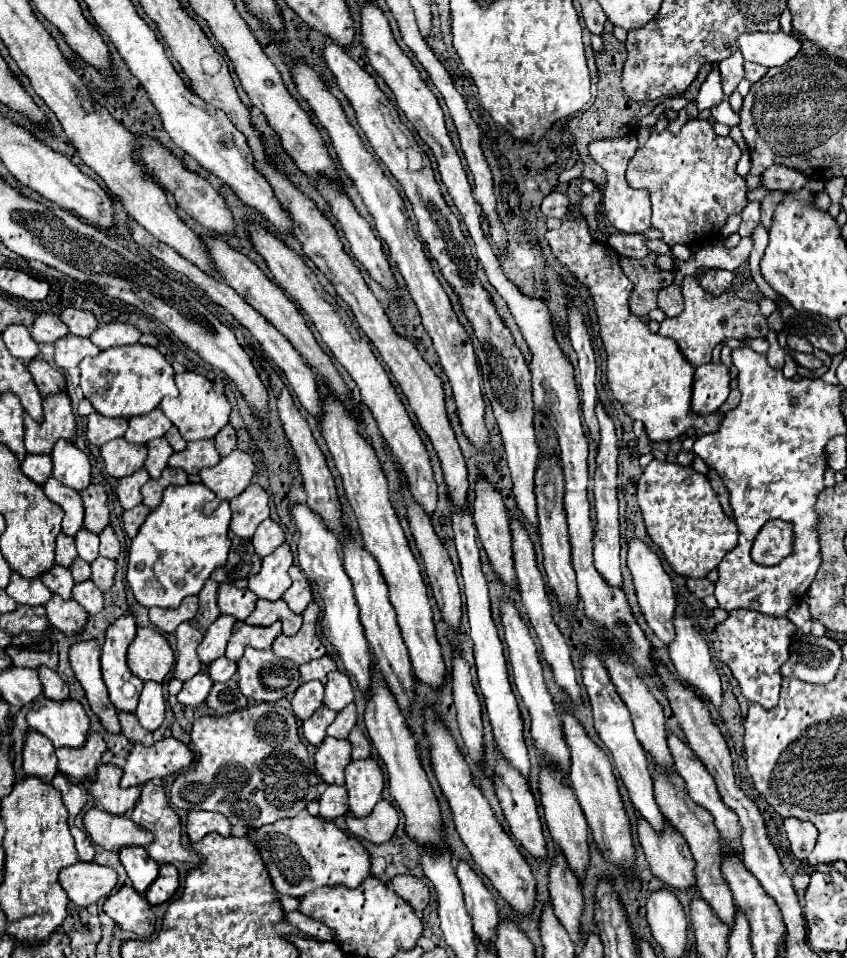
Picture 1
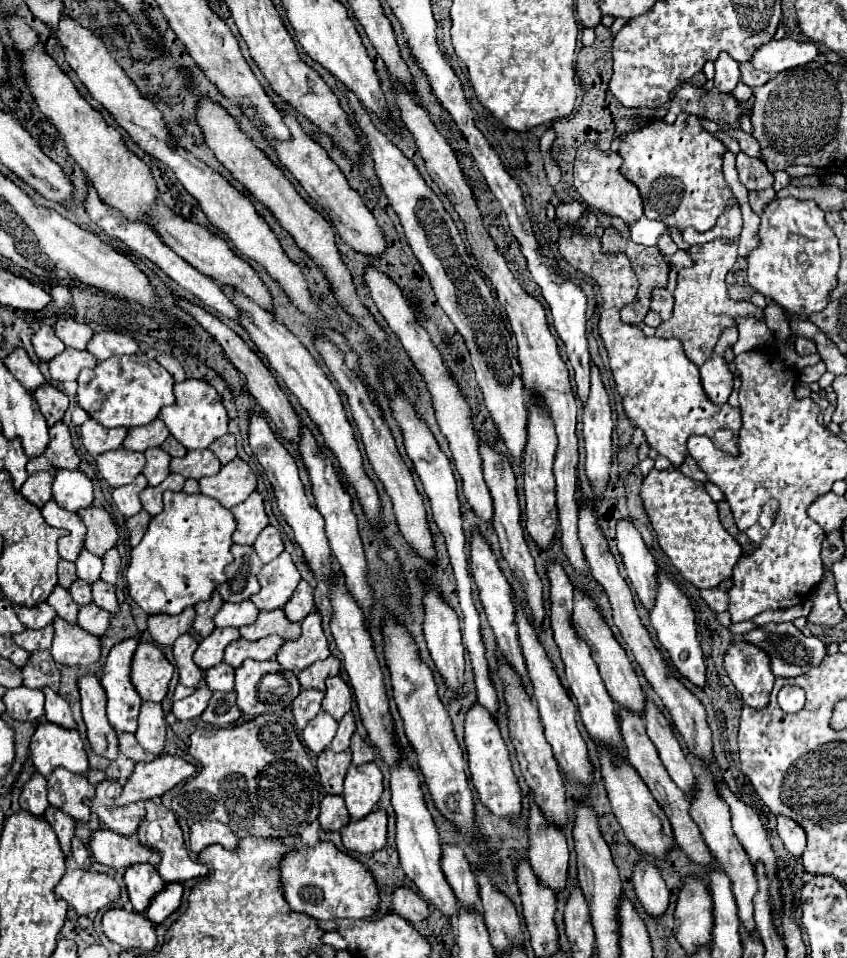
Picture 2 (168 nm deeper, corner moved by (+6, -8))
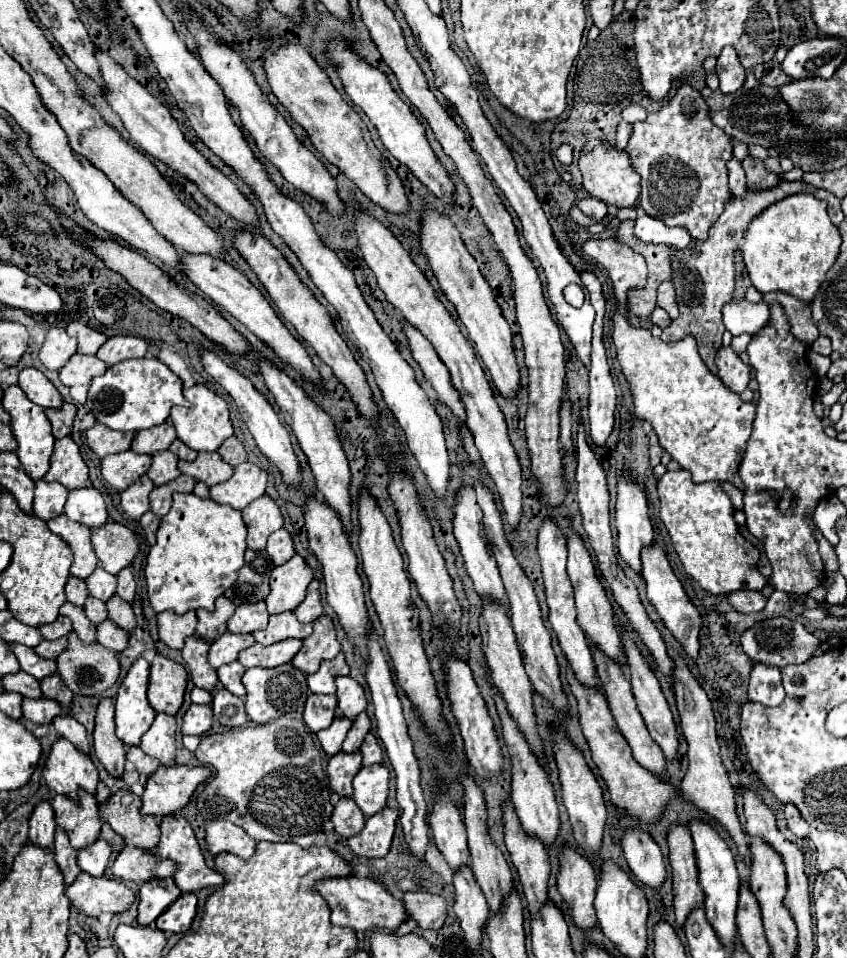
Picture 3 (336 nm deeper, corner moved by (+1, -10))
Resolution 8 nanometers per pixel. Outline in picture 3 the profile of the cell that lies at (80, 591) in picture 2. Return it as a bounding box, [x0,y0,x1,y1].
[83,596,109,624]

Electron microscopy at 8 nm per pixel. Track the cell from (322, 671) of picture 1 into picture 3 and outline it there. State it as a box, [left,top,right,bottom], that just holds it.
[307,652,349,694]

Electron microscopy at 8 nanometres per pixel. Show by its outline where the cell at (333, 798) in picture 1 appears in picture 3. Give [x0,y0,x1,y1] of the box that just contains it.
[331,796,365,838]

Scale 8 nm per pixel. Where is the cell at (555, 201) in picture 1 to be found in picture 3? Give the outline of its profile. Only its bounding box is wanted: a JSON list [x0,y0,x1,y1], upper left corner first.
[579,196,607,220]

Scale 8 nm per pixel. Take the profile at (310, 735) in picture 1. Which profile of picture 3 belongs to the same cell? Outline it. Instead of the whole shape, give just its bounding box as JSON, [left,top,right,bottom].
[317,712,353,756]

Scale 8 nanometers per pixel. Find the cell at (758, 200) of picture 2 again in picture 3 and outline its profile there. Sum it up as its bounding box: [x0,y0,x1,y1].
[743,154,779,190]

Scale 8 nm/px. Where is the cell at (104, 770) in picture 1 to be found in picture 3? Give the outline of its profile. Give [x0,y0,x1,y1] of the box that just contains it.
[99,792,159,850]

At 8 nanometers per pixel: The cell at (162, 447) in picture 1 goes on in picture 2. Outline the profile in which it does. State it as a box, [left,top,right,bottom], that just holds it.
[142,448,170,486]

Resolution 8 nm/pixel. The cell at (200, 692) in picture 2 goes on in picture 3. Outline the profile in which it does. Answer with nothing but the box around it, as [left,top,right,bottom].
[183,704,213,736]

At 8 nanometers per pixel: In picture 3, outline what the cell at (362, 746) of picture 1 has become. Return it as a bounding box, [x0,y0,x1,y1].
[361,732,383,766]

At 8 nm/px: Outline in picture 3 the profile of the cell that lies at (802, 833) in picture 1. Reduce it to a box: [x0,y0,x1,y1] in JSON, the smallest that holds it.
[785,804,809,836]

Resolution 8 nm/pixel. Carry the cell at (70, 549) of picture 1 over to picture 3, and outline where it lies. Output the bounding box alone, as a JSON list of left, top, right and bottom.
[65,576,89,608]

